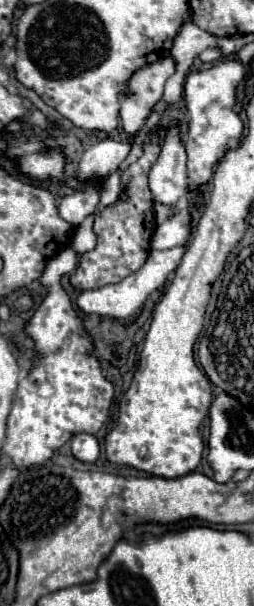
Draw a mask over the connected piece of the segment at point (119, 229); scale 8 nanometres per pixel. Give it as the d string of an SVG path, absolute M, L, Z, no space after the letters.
M153 135L153 137L145 143L145 153L143 153L143 157L139 157L133 165L129 165L129 167L125 169L123 177L121 177L121 179L123 179L123 185L127 187L127 189L125 189L125 197L119 199L119 201L115 201L113 205L105 207L105 209L95 217L93 229L95 229L95 235L97 235L97 247L95 247L93 251L87 251L87 253L81 255L79 267L77 267L75 275L69 279L75 289L81 291L99 289L100 287L105 287L105 285L119 283L119 281L123 281L127 275L135 273L135 271L145 263L145 259L147 259L147 255L149 255L149 249L151 249L151 247L149 247L151 235L153 235L153 231L155 231L153 199L151 199L149 185L147 185L147 173L151 171L151 167L153 167L153 163L157 161L157 157L159 157L159 141L157 141L157 137Z

